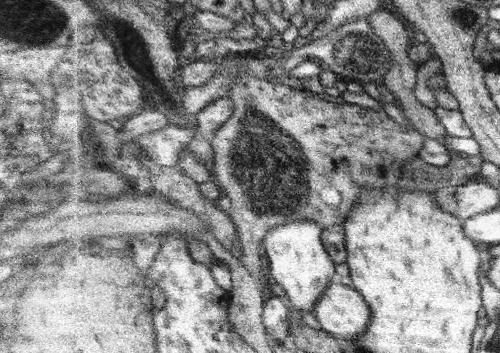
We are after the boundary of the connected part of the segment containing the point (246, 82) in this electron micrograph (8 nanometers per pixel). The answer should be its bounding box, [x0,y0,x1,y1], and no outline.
[210,69,424,290]

